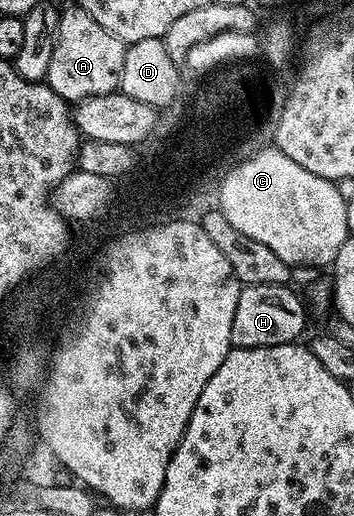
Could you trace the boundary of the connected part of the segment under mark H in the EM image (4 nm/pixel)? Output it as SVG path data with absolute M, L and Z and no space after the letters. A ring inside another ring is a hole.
M247 284L236 302L236 314L232 314L231 345L235 348L267 348L292 344L306 328L308 308L303 297L284 284Z

